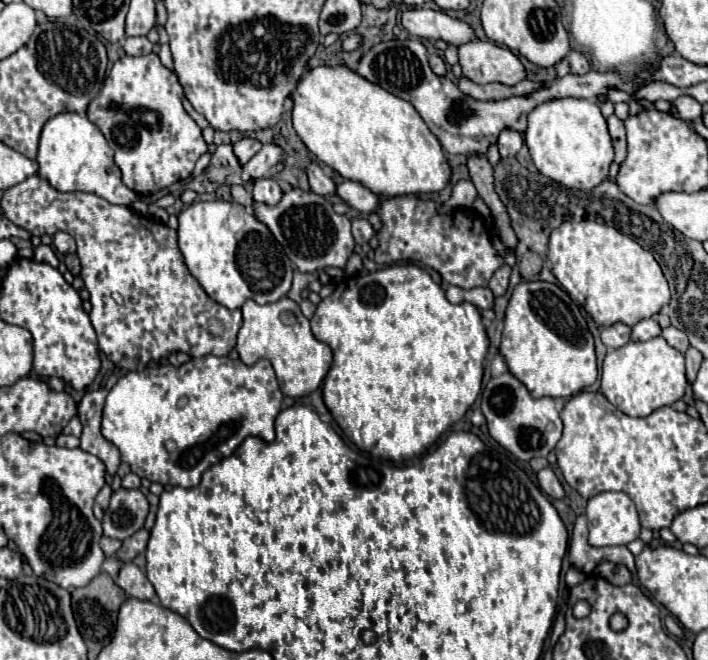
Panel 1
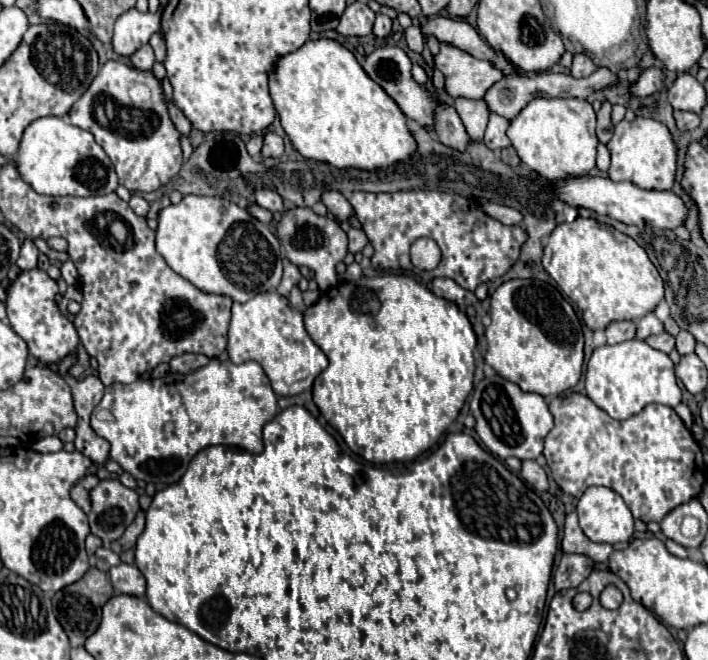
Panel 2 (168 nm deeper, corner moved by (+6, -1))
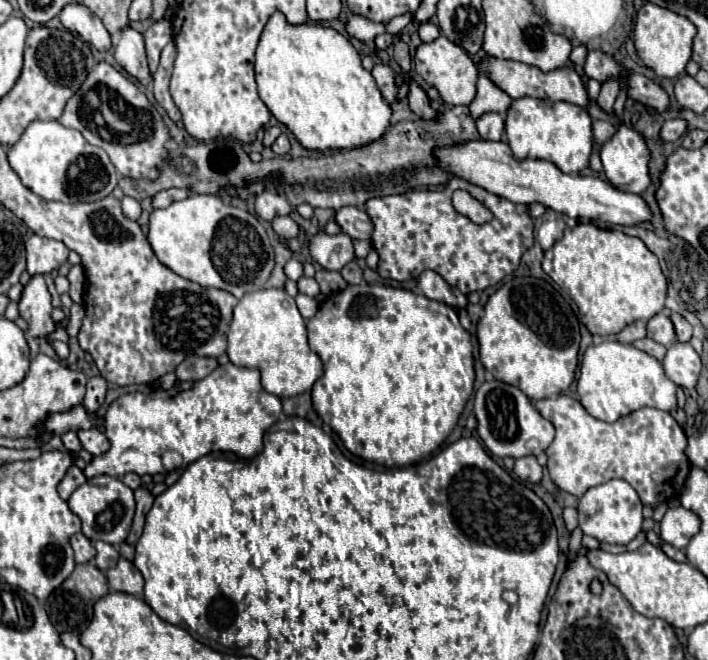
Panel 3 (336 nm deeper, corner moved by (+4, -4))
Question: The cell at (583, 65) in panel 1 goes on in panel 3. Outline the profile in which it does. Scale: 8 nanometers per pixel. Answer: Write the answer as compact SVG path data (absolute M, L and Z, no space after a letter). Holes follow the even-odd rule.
M589 51L587 61L585 61L585 75L587 77L593 77L597 81L605 81L609 77L617 77L623 73L625 73L623 65L619 65L611 55L607 55L603 51Z

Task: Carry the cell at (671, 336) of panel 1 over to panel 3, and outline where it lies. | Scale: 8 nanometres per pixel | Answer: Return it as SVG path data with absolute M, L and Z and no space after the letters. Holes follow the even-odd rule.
M645 337L645 339L639 339L639 341L633 341L631 345L637 347L639 351L645 351L645 353L653 355L653 357L659 359L659 361L665 357L665 349L667 349L665 345L657 343L657 341L653 341L653 339L647 339L647 337Z

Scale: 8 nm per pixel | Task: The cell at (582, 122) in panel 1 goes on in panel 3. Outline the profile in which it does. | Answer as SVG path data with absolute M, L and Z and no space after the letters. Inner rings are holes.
M521 97L513 99L505 117L507 145L515 159L545 159L563 173L579 173L589 167L591 155L591 117L583 107L567 101Z

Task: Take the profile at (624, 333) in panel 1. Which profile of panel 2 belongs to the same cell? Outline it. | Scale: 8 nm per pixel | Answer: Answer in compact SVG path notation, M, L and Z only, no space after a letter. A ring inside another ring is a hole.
M611 322L605 334L607 334L607 344L619 344L619 342L635 338L635 324L633 322Z

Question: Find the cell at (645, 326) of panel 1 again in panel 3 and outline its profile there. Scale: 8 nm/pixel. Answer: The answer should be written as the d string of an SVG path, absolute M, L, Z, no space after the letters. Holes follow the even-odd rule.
M657 313L653 319L649 319L647 337L661 345L671 345L675 341L675 329L671 319L665 313Z

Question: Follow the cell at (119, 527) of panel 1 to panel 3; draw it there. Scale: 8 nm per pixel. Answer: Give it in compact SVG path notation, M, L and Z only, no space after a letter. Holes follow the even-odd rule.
M109 475L93 477L71 493L67 505L81 519L81 531L87 539L105 541L111 545L121 545L127 539L135 513L135 499L133 499L133 491L121 479Z

